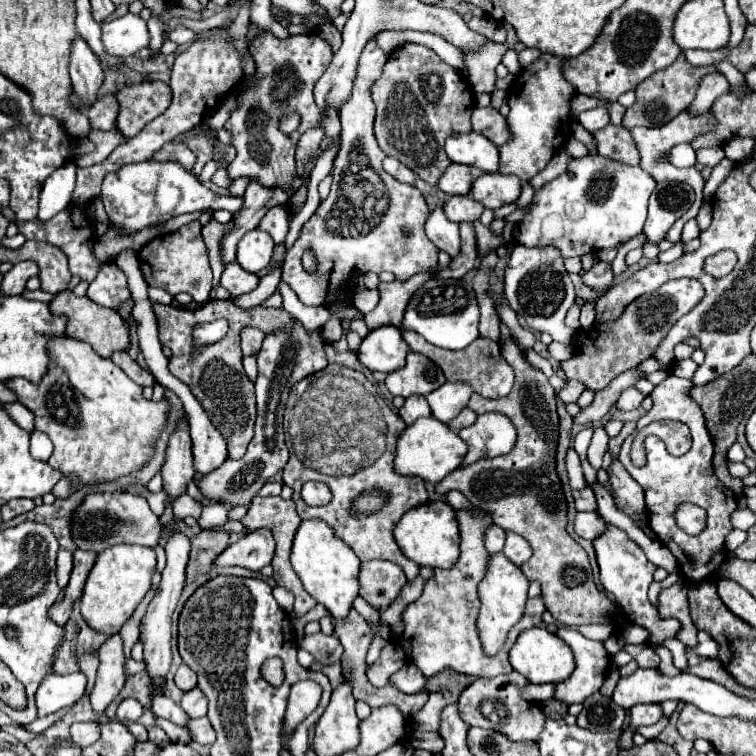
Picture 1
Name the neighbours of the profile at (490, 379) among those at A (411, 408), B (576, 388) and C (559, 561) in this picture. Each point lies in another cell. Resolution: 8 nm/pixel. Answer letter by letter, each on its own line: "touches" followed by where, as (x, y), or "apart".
A: apart
B: apart
C: touches (513, 373)

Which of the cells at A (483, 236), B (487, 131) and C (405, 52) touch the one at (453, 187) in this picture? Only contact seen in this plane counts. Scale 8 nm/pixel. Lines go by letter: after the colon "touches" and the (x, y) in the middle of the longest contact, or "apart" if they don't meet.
A: apart
B: apart
C: touches (443, 174)

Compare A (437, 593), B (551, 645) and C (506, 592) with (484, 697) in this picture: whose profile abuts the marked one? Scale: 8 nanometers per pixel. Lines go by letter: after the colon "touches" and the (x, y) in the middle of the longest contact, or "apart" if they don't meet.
A: touches (494, 676)
B: touches (521, 674)
C: apart

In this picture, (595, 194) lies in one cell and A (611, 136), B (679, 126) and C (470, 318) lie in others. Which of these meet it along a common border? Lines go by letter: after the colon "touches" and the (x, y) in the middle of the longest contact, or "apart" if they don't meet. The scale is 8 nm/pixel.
A: touches (617, 160)
B: touches (648, 172)
C: apart

